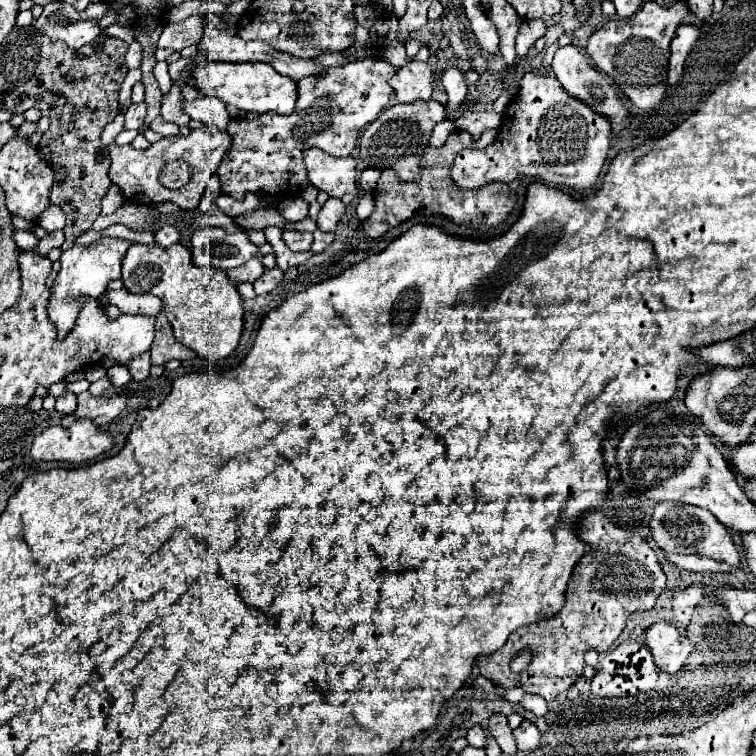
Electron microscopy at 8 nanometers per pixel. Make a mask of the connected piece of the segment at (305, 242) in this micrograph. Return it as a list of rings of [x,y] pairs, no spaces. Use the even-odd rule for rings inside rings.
[[[282,231],[282,241],[288,245],[292,251],[310,251],[312,245],[312,233],[308,231]]]

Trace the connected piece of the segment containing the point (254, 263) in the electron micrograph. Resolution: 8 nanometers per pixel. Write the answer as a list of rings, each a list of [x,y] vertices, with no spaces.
[[[250,259],[244,265],[240,265],[236,269],[230,269],[228,277],[230,277],[232,283],[240,283],[240,281],[254,283],[262,273],[264,273],[264,263],[260,259]]]

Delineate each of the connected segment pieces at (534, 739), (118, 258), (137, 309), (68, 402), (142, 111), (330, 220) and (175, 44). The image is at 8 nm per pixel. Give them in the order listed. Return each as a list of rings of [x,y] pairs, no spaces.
[[[524,719],[520,723],[520,727],[514,729],[512,733],[514,733],[518,749],[524,751],[524,753],[532,753],[538,747],[538,743],[540,743],[540,731],[538,731],[538,727],[534,723],[530,723],[528,719]]]
[[[102,237],[90,245],[76,245],[70,251],[64,251],[60,257],[60,273],[52,285],[52,297],[50,303],[46,307],[48,311],[48,319],[54,323],[56,331],[58,331],[58,341],[66,339],[68,333],[74,329],[76,319],[78,319],[78,311],[82,311],[82,297],[100,297],[108,283],[112,279],[120,279],[120,269],[122,269],[122,255],[128,251],[132,243],[124,241],[124,239],[114,239],[114,237]]]
[[[126,289],[120,291],[106,291],[112,305],[116,305],[122,313],[128,315],[150,315],[156,317],[162,311],[162,301],[150,293],[134,295]]]
[[[64,393],[56,399],[56,411],[64,413],[64,415],[72,415],[76,411],[76,395],[72,393]]]
[[[132,103],[130,109],[126,111],[126,123],[124,127],[126,129],[140,129],[144,125],[144,119],[146,119],[146,103]]]
[[[330,197],[330,199],[322,205],[322,209],[320,209],[318,217],[316,217],[318,229],[320,229],[320,231],[334,231],[336,225],[338,225],[338,221],[340,221],[340,217],[344,215],[344,211],[346,211],[346,207],[342,205],[342,201]]]
[[[194,15],[194,17],[184,19],[182,23],[178,23],[174,27],[166,25],[160,39],[158,39],[158,47],[170,47],[174,51],[182,51],[188,45],[198,43],[202,39],[202,35],[204,35],[202,19]]]

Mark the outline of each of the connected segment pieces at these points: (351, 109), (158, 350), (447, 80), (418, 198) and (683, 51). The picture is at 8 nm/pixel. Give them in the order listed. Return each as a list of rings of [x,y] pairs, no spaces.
[[[374,53],[364,61],[330,67],[322,79],[300,79],[296,109],[292,115],[282,117],[276,113],[264,113],[254,121],[232,119],[228,127],[232,147],[218,168],[222,193],[236,200],[243,200],[251,189],[278,199],[288,197],[308,179],[302,159],[310,147],[316,145],[336,157],[352,155],[360,133],[366,125],[374,123],[390,101],[392,91],[388,79],[394,73],[394,67]]]
[[[160,313],[156,317],[156,337],[154,337],[154,343],[152,343],[152,365],[164,365],[166,361],[170,359],[194,359],[194,351],[190,351],[188,347],[184,347],[182,343],[178,343],[174,339],[174,333],[172,333],[172,327],[166,319],[164,313]]]
[[[450,67],[444,71],[442,75],[442,85],[446,89],[448,95],[448,103],[446,103],[446,119],[454,119],[454,113],[462,107],[464,97],[466,97],[466,79],[464,73],[458,67]]]
[[[454,129],[448,135],[448,141],[442,147],[426,147],[422,151],[422,173],[414,181],[398,181],[396,173],[392,169],[382,171],[382,177],[378,181],[378,187],[374,191],[374,201],[376,209],[374,213],[362,223],[364,233],[370,239],[378,239],[396,225],[416,217],[416,215],[444,215],[452,219],[456,225],[466,225],[466,227],[496,227],[498,223],[504,223],[506,217],[514,211],[516,205],[516,195],[510,191],[508,185],[504,183],[490,183],[478,191],[462,191],[454,187],[454,181],[450,179],[450,165],[452,159],[462,151],[462,149],[482,149],[488,147],[498,135],[498,129],[488,129],[482,133],[478,141],[472,141],[470,133],[464,129]]]
[[[680,25],[674,33],[674,39],[670,43],[670,59],[668,59],[668,75],[666,75],[666,85],[674,85],[684,69],[684,61],[698,41],[700,27],[696,25]]]

